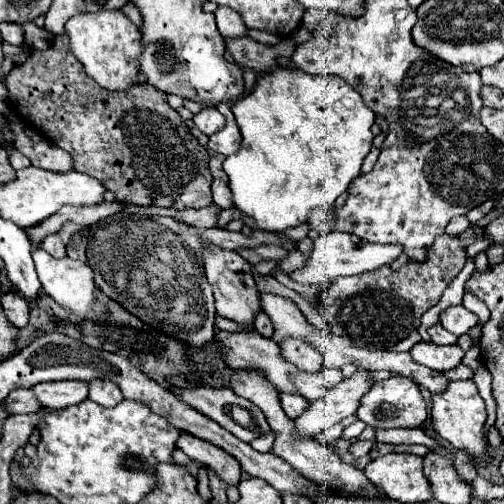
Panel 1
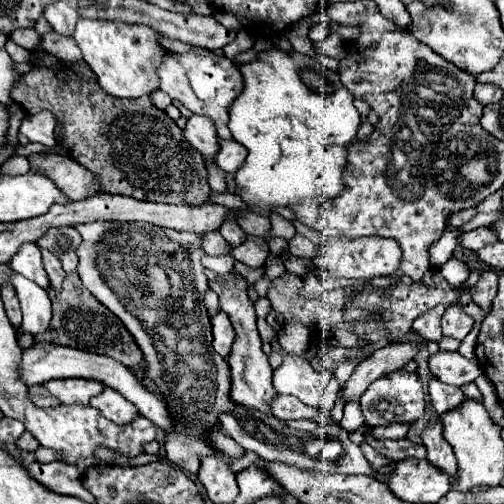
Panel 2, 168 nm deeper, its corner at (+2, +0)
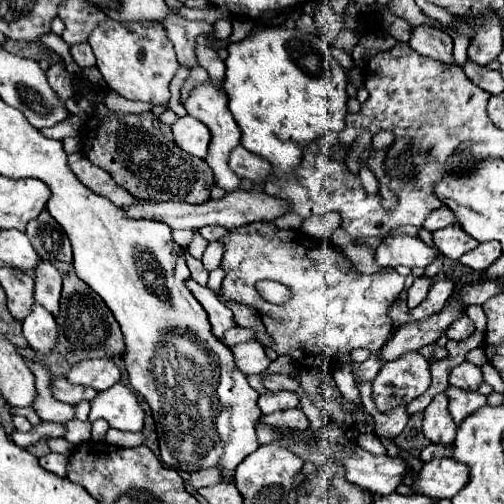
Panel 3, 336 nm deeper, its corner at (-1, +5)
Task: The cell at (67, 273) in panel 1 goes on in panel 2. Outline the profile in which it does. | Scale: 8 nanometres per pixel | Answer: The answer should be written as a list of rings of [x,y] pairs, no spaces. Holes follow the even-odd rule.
[[[26,243],[20,247],[20,251],[12,257],[12,261],[8,263],[14,271],[22,273],[24,277],[36,281],[42,289],[50,289],[50,279],[48,279],[48,273],[44,271],[44,265],[42,265],[42,255],[40,255],[40,249],[34,245],[34,243]]]

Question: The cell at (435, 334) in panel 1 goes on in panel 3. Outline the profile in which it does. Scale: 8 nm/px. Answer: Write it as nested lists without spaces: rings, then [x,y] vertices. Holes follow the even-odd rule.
[[[441,278],[437,282],[433,282],[431,288],[429,288],[427,298],[411,312],[413,318],[423,320],[423,318],[429,318],[429,316],[437,314],[445,306],[445,302],[451,294],[453,294],[453,282],[449,278]]]

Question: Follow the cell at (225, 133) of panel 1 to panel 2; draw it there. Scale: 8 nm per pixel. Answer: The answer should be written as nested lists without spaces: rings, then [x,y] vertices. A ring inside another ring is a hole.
[[[220,139],[220,151],[216,155],[216,163],[220,169],[226,173],[234,173],[246,159],[246,149],[244,145],[236,145],[234,139]]]

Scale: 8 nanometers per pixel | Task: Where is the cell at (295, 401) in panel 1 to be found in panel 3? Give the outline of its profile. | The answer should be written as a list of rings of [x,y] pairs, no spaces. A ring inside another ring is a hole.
[[[275,392],[275,394],[267,394],[259,398],[259,408],[263,414],[297,408],[297,406],[299,406],[299,398],[293,392]]]

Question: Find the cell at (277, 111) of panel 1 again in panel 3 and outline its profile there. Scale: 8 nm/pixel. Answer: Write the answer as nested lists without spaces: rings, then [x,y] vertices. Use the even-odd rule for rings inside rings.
[[[265,26],[253,30],[241,42],[231,42],[227,52],[225,92],[229,98],[229,110],[241,128],[241,144],[249,152],[267,158],[275,166],[275,178],[287,178],[299,166],[307,144],[319,140],[327,132],[341,132],[345,128],[347,76],[339,62],[331,56],[329,46],[321,40],[321,36],[307,34],[299,28]]]

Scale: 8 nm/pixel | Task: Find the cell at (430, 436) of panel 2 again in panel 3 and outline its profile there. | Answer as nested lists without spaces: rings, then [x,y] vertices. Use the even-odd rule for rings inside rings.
[[[441,392],[437,394],[431,404],[425,408],[425,418],[423,418],[423,434],[433,442],[433,444],[445,444],[451,446],[455,440],[455,422],[447,410],[447,394]]]

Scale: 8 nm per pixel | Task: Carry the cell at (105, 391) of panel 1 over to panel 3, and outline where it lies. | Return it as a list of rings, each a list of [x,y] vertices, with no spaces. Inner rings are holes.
[[[115,384],[109,390],[99,392],[91,402],[89,420],[95,422],[97,418],[103,418],[111,428],[123,432],[139,432],[143,428],[143,410],[137,396],[123,384]]]

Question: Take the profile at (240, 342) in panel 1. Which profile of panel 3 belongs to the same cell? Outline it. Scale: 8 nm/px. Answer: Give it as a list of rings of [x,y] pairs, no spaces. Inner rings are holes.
[[[187,280],[185,286],[191,290],[191,294],[197,298],[197,302],[205,308],[205,312],[209,314],[209,322],[211,322],[211,330],[217,338],[223,336],[223,332],[227,328],[233,328],[235,326],[235,320],[233,320],[233,312],[217,298],[217,294],[213,294],[209,288],[205,286],[199,286],[195,280]]]

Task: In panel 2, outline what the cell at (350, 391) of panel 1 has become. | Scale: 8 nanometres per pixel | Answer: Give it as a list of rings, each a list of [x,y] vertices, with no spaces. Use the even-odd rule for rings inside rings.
[[[400,341],[374,351],[370,357],[366,357],[362,363],[358,363],[354,373],[342,387],[342,391],[340,391],[342,403],[360,399],[370,383],[384,377],[386,373],[402,369],[408,361],[412,361],[416,351],[418,351],[416,343],[400,343]]]

